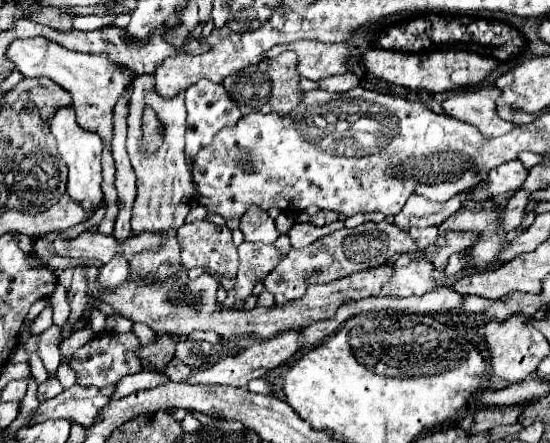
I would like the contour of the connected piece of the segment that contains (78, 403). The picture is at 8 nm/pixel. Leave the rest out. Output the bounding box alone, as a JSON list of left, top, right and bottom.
[31,386,115,426]

